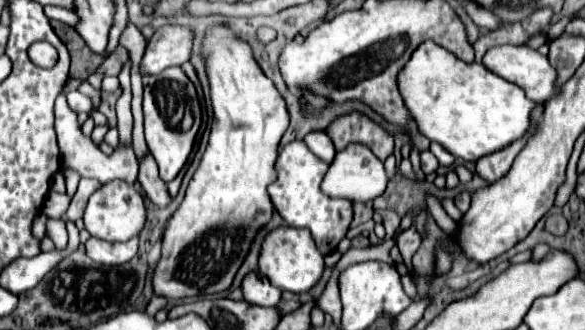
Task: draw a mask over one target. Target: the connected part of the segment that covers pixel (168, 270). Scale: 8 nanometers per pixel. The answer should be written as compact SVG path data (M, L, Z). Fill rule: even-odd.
M221 23L209 25L207 35L201 43L201 57L205 61L205 71L209 79L213 125L201 165L187 187L183 203L171 215L165 229L161 259L153 275L153 289L155 295L163 295L167 299L205 297L227 291L231 287L239 267L249 255L257 231L273 217L275 207L271 203L267 187L277 179L277 147L285 129L289 127L289 113L285 101L275 89L273 81L263 75L247 41L241 41L229 27Z

